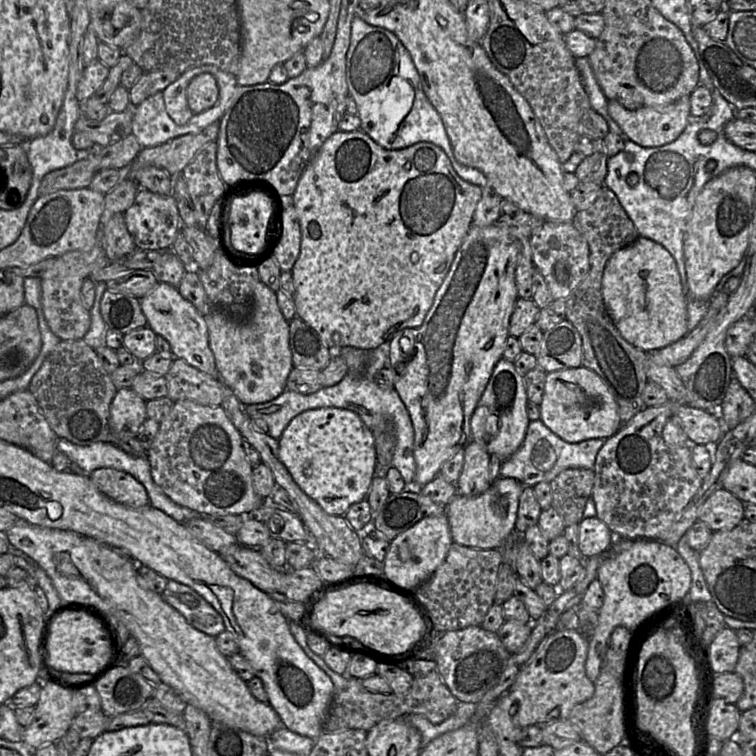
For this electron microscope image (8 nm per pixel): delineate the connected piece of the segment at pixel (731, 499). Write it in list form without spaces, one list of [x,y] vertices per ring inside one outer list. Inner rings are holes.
[[[724,488],[716,489],[702,504],[698,520],[705,522],[714,532],[731,530],[744,519],[744,503]]]

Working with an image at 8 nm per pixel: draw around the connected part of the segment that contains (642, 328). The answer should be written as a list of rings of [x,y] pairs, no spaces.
[[[639,236],[633,243],[611,255],[603,271],[602,296],[607,312],[621,336],[640,350],[647,353],[657,351],[688,333],[687,298],[675,259],[655,241]]]

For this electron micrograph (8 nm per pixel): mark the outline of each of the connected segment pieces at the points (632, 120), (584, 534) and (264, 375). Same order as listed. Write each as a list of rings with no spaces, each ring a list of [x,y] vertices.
[[[683,96],[676,102],[661,108],[642,107],[637,110],[629,110],[616,100],[609,100],[608,112],[613,120],[621,128],[625,138],[642,147],[659,147],[676,140],[683,132],[690,118],[690,98]]]
[[[597,517],[583,518],[578,535],[579,549],[585,558],[603,555],[615,541],[609,527]]]
[[[259,281],[254,288],[249,317],[243,322],[236,321],[229,316],[236,313],[235,309],[240,309],[240,306],[217,303],[207,317],[210,348],[215,356],[220,380],[232,389],[245,406],[271,401],[287,389],[287,378],[294,367],[289,344],[289,321],[285,319],[279,308],[276,292],[262,281]]]

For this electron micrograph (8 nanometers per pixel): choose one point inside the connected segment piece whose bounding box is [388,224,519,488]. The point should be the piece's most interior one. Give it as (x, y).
(442, 368)

